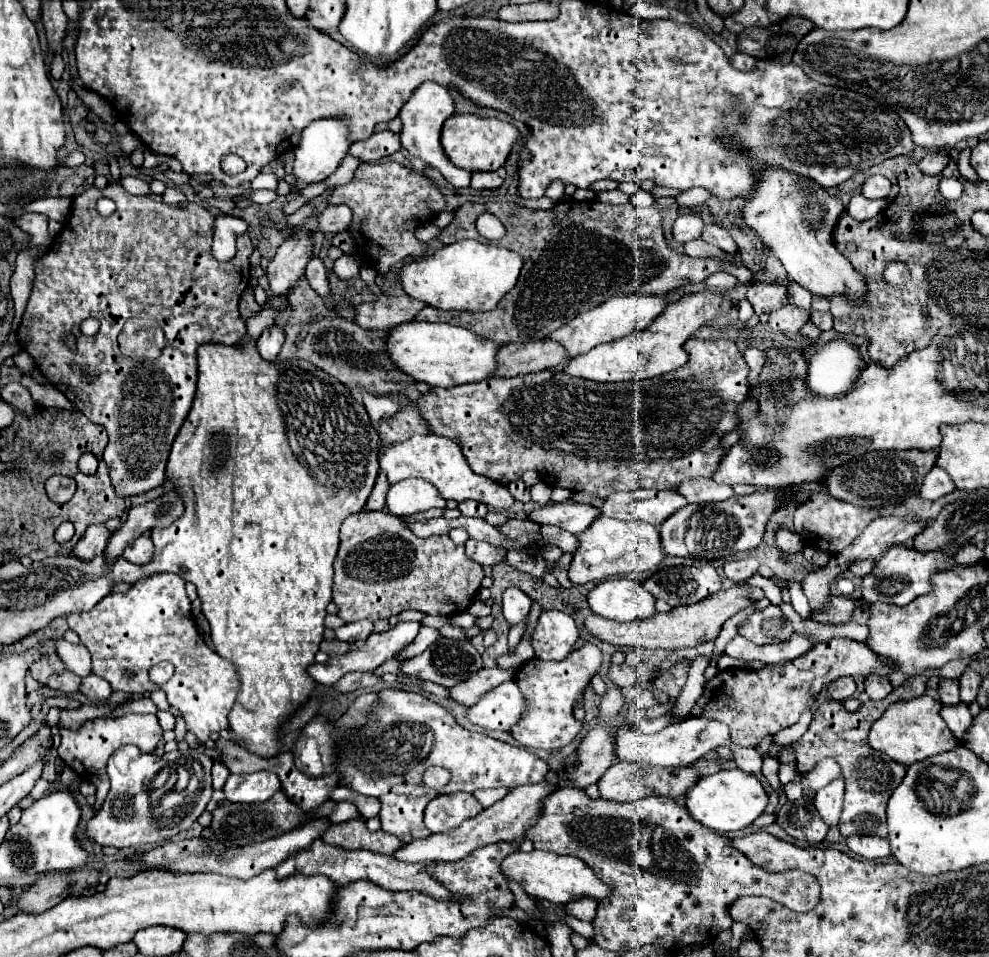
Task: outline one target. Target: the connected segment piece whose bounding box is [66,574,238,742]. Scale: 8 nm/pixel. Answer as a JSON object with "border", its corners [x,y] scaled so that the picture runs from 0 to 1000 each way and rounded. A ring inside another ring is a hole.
{"border":[[[156,600],[150,604],[140,606],[127,621],[111,621],[103,625],[91,639],[83,642],[69,642],[67,644],[69,654],[81,665],[81,671],[89,677],[93,683],[93,702],[103,704],[113,717],[113,721],[123,721],[129,725],[148,725],[156,721],[166,721],[170,727],[172,738],[180,740],[184,744],[184,750],[188,752],[190,765],[198,767],[202,775],[210,775],[214,765],[224,765],[231,761],[231,744],[237,736],[239,723],[241,723],[241,708],[235,692],[229,692],[222,688],[214,677],[208,675],[204,665],[198,658],[198,652],[194,648],[192,639],[192,627],[186,617],[186,606],[176,600]],[[160,692],[172,692],[176,694],[176,706],[160,717],[152,713],[150,700]],[[127,702],[135,702],[131,708]]]}

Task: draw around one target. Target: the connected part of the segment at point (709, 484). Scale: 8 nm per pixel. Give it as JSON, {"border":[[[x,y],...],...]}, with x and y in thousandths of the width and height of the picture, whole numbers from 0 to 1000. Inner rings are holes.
{"border":[[[702,499],[688,504],[684,510],[696,525],[712,527],[712,525],[730,525],[742,518],[742,512],[732,506],[724,506],[720,499]]]}

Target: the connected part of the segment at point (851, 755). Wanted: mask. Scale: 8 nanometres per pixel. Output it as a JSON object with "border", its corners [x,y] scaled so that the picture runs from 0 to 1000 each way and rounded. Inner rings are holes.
{"border":[[[934,706],[918,708],[912,717],[904,719],[898,729],[894,729],[892,734],[878,731],[870,738],[868,744],[857,744],[849,734],[837,731],[837,734],[829,736],[827,742],[823,744],[823,750],[821,750],[815,767],[809,773],[799,777],[809,807],[819,806],[825,796],[835,791],[843,792],[849,798],[853,813],[855,813],[853,846],[849,853],[851,874],[859,874],[863,869],[884,871],[884,874],[892,874],[892,876],[896,874],[896,840],[900,834],[900,823],[906,823],[912,817],[916,803],[912,798],[904,796],[902,792],[898,792],[896,788],[888,788],[886,784],[882,784],[878,777],[878,765],[880,765],[880,759],[884,757],[884,752],[900,736],[910,734],[910,731],[922,731],[922,729],[928,729],[930,725],[934,725],[934,715],[936,715]],[[874,853],[880,853],[884,857],[870,857]]]}

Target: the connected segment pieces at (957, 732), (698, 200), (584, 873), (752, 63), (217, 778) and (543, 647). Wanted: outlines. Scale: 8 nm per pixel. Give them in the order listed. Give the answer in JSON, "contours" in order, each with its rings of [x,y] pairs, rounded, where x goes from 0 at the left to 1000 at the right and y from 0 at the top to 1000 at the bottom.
{"contours":[[[[971,734],[967,738],[952,738],[950,748],[954,750],[954,754],[959,757],[959,761],[963,763],[963,767],[973,773],[973,769],[977,767],[981,754],[983,754],[983,746],[979,742],[977,734]]],[[[698,196],[698,199],[694,199],[694,201],[688,201],[686,207],[684,207],[684,211],[686,211],[688,215],[700,217],[700,215],[708,215],[708,213],[714,211],[716,207],[718,207],[718,201],[714,201],[712,196]]],[[[538,888],[534,892],[518,890],[516,894],[510,897],[506,907],[514,917],[522,920],[534,932],[534,936],[548,938],[560,945],[572,945],[586,938],[599,938],[607,943],[609,938],[615,938],[619,932],[619,928],[613,922],[609,922],[590,899],[582,894],[564,894],[560,890],[548,888]]],[[[748,54],[738,61],[738,67],[744,73],[748,73],[748,75],[760,75],[764,71],[764,63],[758,61],[758,59],[754,59],[754,56],[748,56]]],[[[216,796],[214,800],[214,817],[216,817],[216,825],[222,825],[226,821],[226,817],[231,815],[233,805],[226,796]]],[[[566,637],[548,639],[540,662],[538,675],[544,690],[572,690],[584,671],[586,660],[578,644]]]]}

